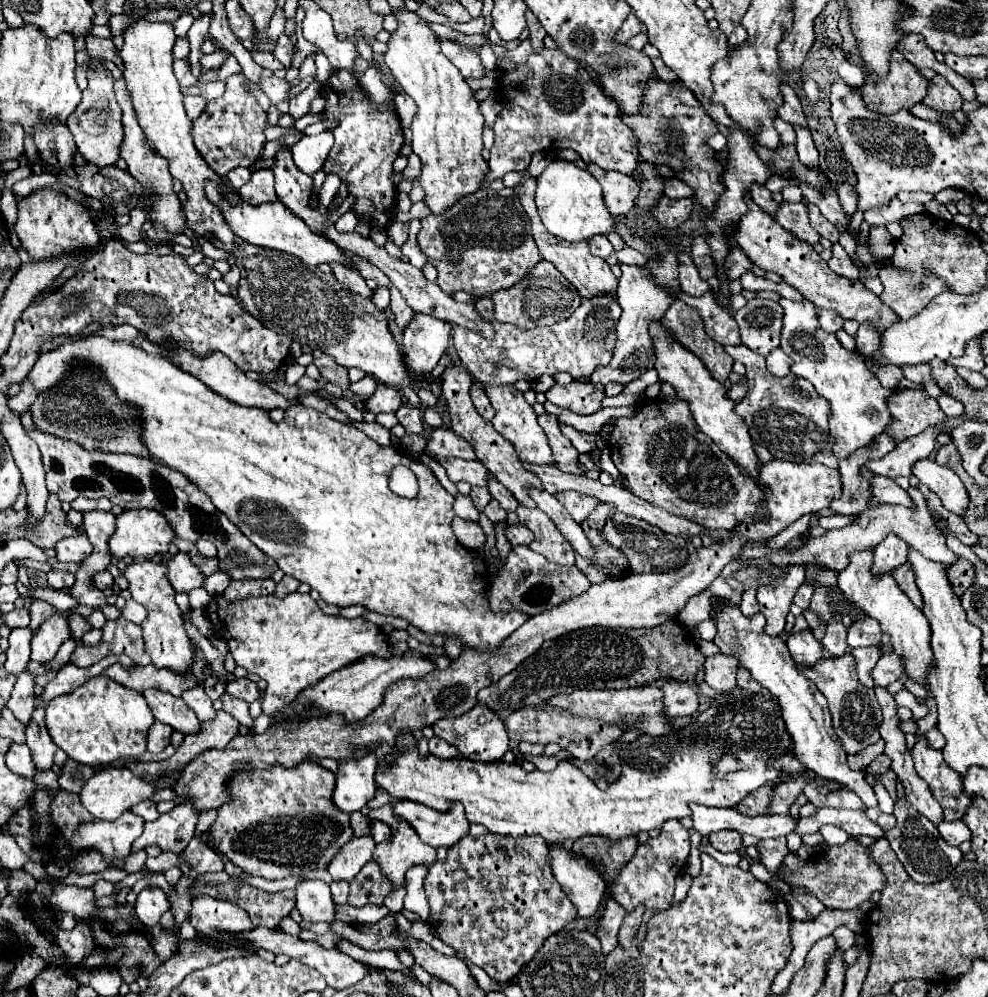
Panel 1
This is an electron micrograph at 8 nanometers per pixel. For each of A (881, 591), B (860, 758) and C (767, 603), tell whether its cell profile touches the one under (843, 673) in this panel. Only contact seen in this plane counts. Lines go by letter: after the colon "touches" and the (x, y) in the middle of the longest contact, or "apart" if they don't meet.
A: apart
B: touches (864, 748)
C: apart

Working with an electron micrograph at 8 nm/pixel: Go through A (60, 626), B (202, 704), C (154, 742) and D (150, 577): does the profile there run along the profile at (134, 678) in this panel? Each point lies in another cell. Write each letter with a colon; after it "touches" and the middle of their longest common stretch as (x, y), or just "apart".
A: apart
B: touches (188, 688)
C: apart
D: touches (170, 670)

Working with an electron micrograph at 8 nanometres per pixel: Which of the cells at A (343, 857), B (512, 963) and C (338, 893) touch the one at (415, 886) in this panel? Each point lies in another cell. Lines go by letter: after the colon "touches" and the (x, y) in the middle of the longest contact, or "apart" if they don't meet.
A: apart
B: touches (426, 896)
C: apart

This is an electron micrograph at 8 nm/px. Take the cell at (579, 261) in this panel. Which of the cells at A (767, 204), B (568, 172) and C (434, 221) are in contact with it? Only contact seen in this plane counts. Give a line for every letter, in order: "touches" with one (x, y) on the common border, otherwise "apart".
A: apart
B: touches (545, 226)
C: touches (530, 223)

